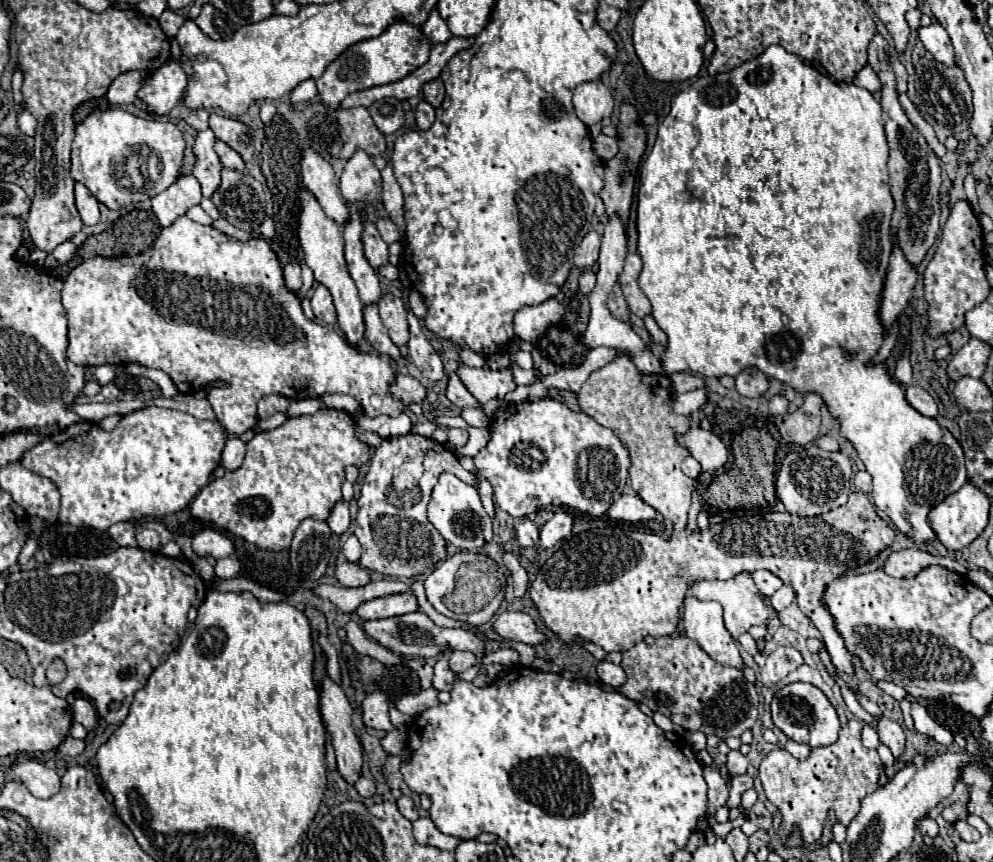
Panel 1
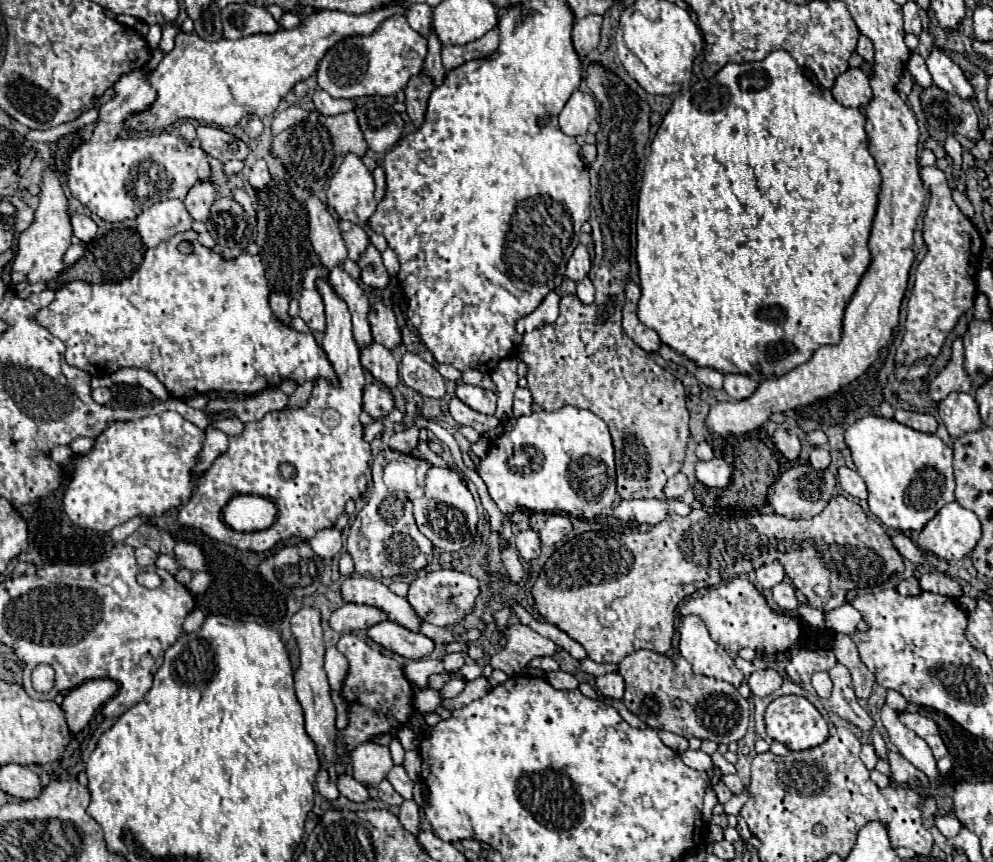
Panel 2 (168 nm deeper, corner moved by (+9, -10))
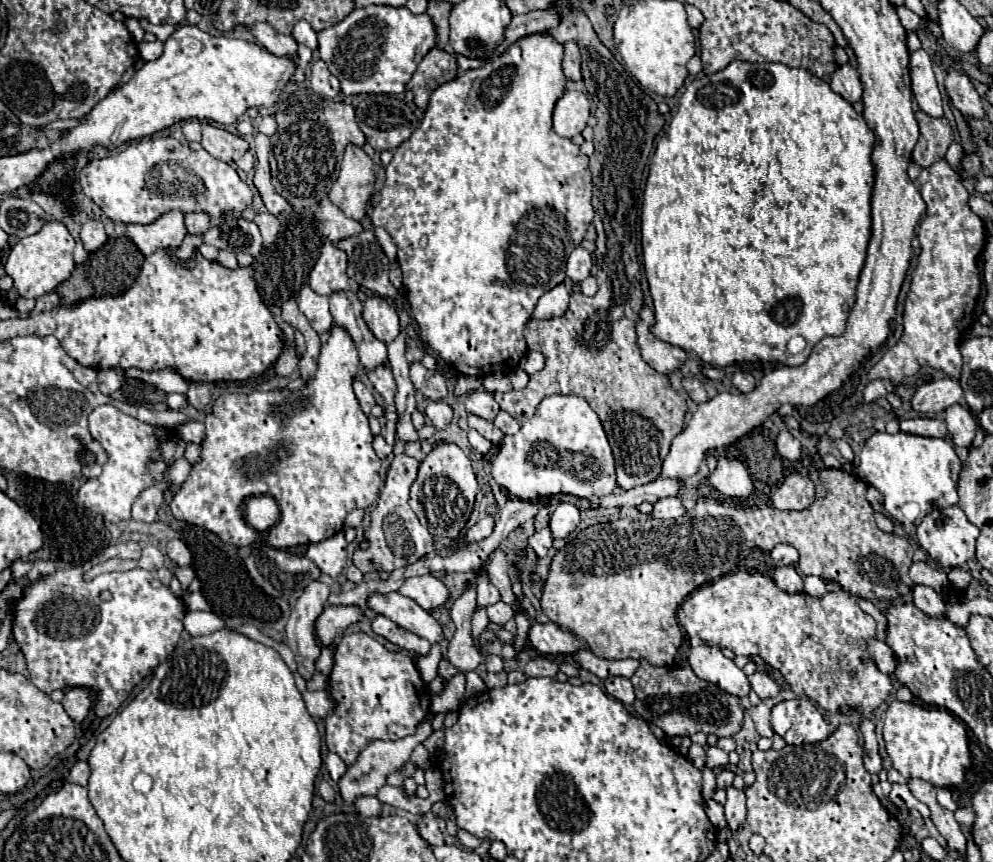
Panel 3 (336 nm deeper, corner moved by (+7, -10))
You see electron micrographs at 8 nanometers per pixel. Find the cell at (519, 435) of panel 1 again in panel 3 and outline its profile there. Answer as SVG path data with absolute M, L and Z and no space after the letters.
M560 394L548 396L546 400L542 400L536 414L522 424L518 434L504 436L504 442L500 444L498 454L490 460L490 474L496 480L496 484L500 484L512 496L526 502L536 502L538 498L548 498L556 494L572 494L596 504L600 498L610 496L618 486L616 474L614 474L612 448L608 444L608 438L598 414L590 408L590 404L584 398L560 396Z

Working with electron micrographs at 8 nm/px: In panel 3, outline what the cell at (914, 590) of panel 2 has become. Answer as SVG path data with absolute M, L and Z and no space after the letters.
M914 586L912 588L912 602L916 604L916 608L920 608L922 612L926 612L928 616L934 616L934 618L946 616L942 596L936 594L928 586Z

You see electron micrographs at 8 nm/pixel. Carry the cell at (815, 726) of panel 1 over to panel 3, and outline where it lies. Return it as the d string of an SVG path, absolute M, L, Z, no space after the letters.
M806 698L784 700L772 708L772 730L780 734L786 744L814 744L830 736L828 722L820 710Z

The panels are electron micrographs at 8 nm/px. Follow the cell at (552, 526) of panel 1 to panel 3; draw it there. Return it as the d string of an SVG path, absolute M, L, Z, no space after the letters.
M558 504L550 516L550 530L554 538L566 538L580 524L580 510L572 504Z

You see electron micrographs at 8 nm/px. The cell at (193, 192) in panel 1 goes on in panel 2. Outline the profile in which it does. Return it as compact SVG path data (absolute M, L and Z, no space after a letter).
M164 200L136 218L136 232L146 248L156 248L160 242L172 238L178 232L186 232L192 226L192 218L182 200Z

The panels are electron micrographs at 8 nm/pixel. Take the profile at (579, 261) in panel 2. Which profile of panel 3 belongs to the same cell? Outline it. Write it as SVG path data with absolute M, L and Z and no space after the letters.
M578 246L570 256L568 256L568 266L566 266L566 276L572 282L582 282L586 276L590 276L592 268L592 256L586 248Z

